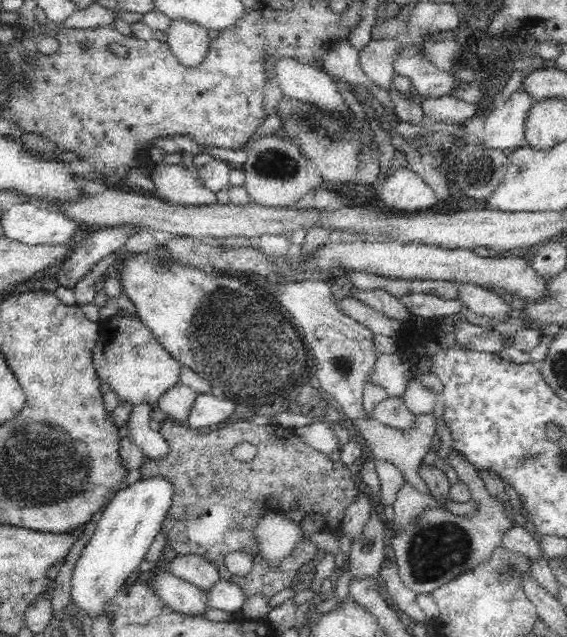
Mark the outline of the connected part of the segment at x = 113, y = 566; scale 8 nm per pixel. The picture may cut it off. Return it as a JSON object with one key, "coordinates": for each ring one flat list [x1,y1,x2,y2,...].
{"coordinates":[[152,477,152,479,139,479,136,483,121,487,115,493,114,497,108,501,106,507,100,512,98,526,92,535,92,538,78,557,72,573,71,601,74,606,84,614,84,616,94,621,98,617,103,617,107,611,107,606,118,596,121,588,124,586,126,579,135,570,140,569,143,564,144,556,153,543,157,533,160,532,161,523,170,507,173,499,173,491,167,479,161,477]]}

